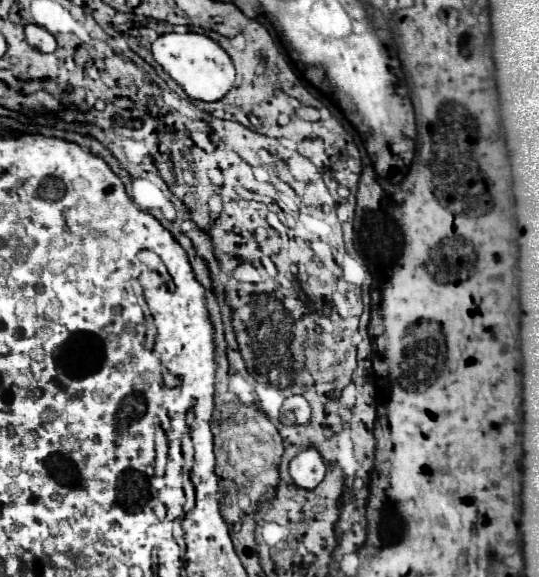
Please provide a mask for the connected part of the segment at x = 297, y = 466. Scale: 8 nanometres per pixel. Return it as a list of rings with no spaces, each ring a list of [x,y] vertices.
[[[314,447],[304,449],[290,461],[290,477],[302,489],[314,489],[324,479],[324,473],[326,465]]]

